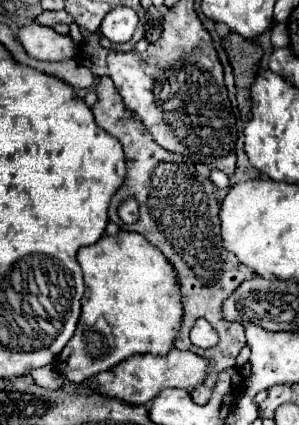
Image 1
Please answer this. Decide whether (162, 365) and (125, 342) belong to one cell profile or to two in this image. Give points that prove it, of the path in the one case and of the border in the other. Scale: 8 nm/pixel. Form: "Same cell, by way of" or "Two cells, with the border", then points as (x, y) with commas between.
Two cells, with the border (100, 373), (112, 370), (115, 365), (124, 362), (124, 360), (132, 356), (144, 354), (167, 356), (170, 350), (174, 348)

